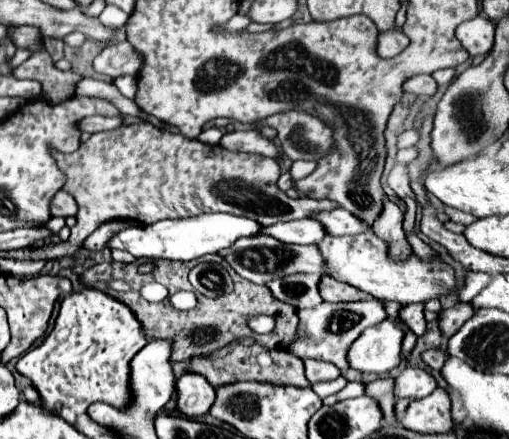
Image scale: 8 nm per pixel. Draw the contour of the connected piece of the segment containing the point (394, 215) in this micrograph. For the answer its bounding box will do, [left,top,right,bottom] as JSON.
[373,201,411,255]

